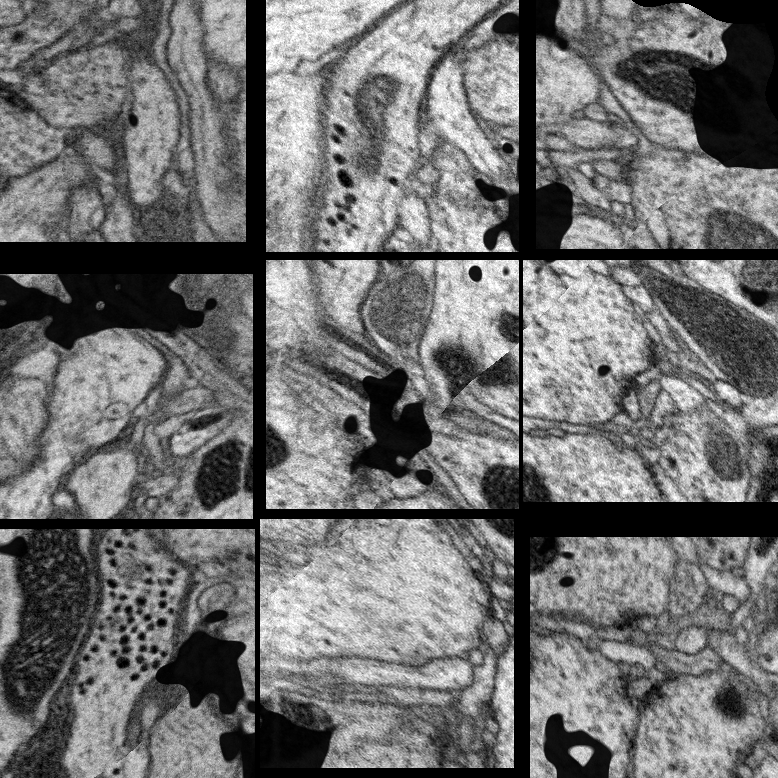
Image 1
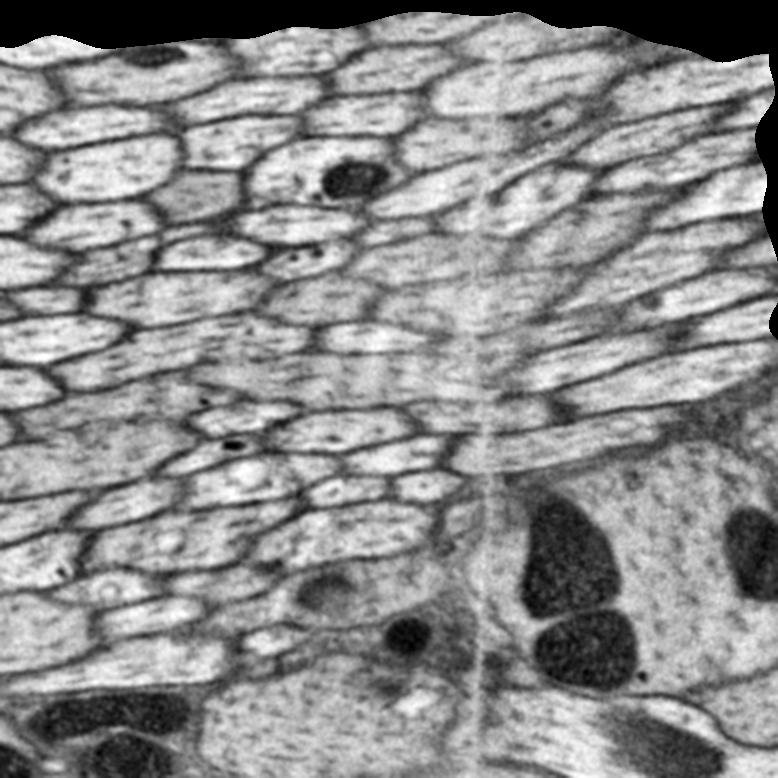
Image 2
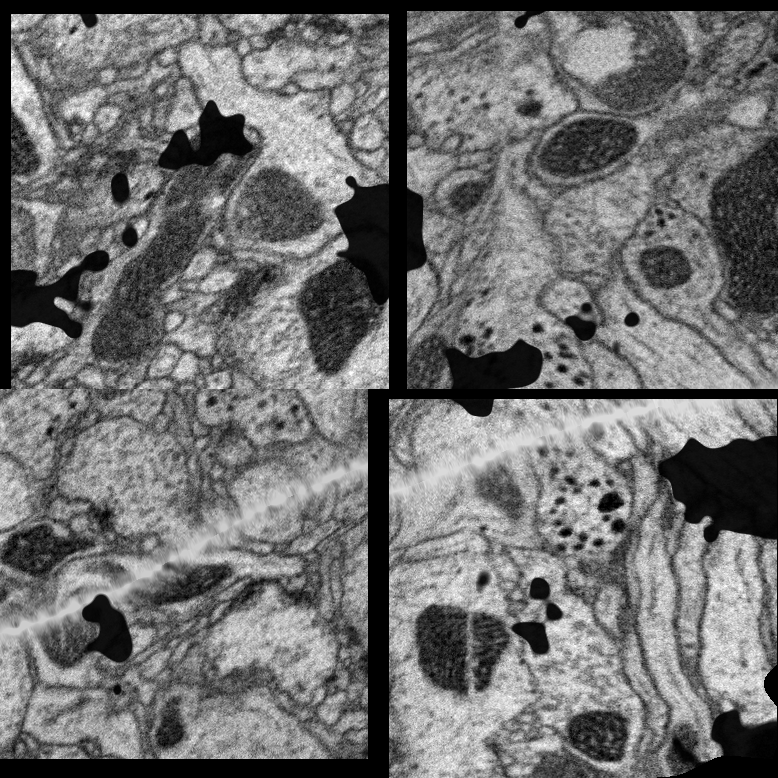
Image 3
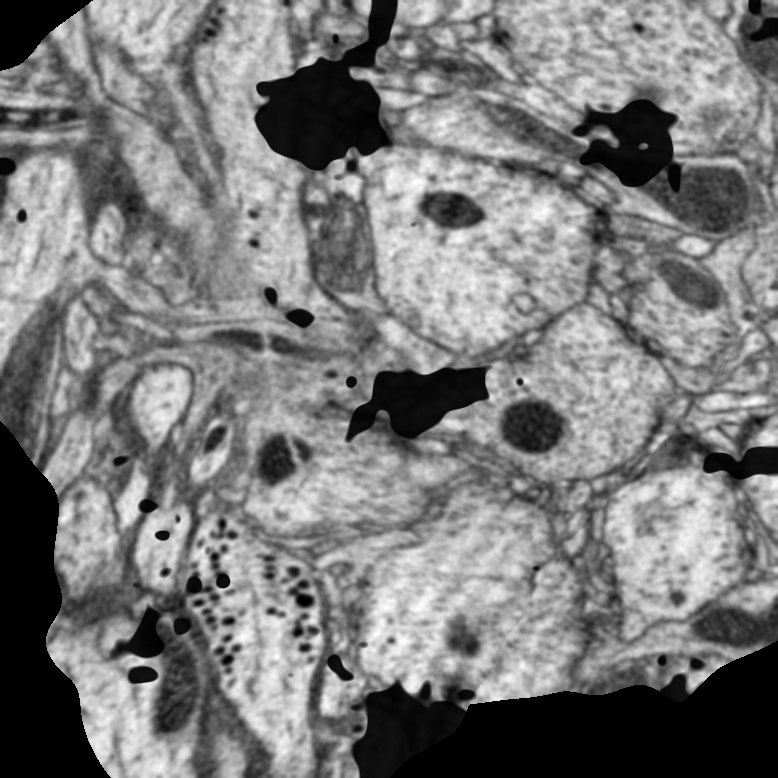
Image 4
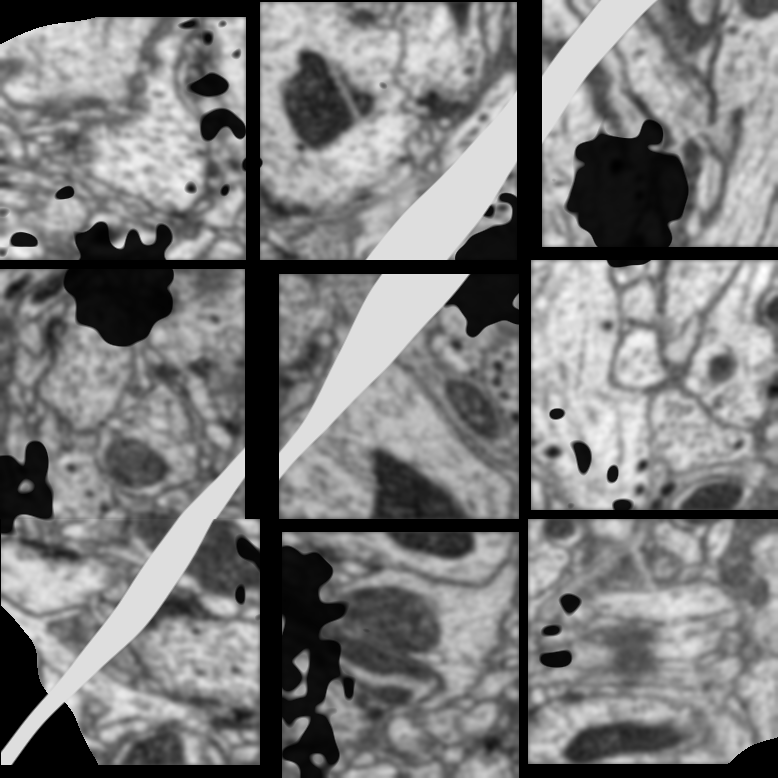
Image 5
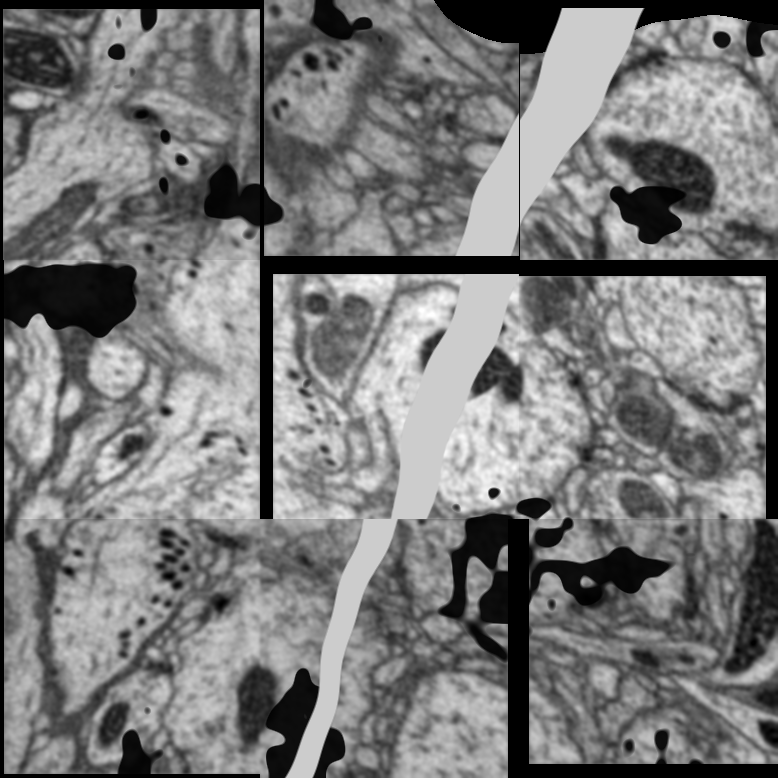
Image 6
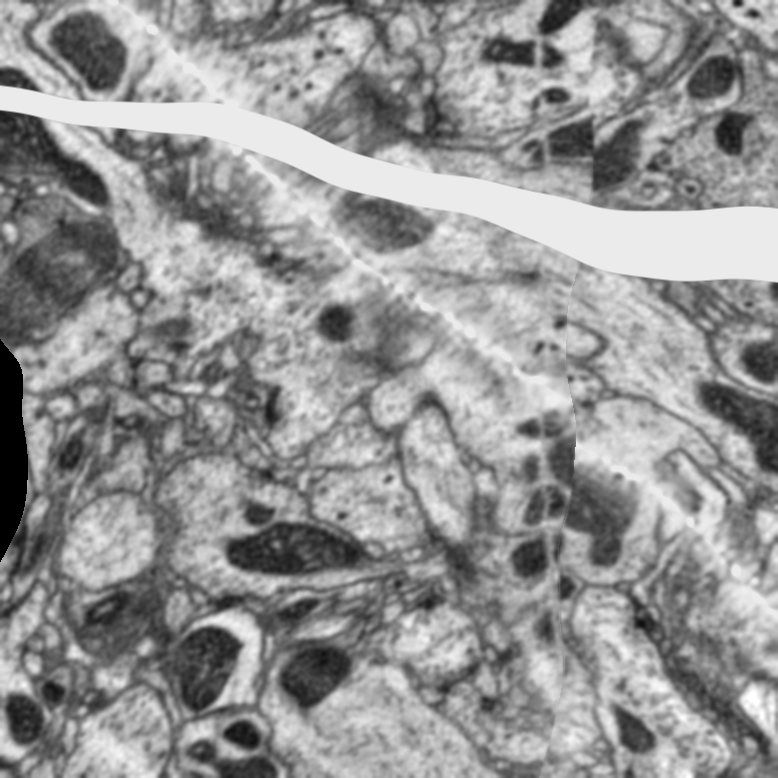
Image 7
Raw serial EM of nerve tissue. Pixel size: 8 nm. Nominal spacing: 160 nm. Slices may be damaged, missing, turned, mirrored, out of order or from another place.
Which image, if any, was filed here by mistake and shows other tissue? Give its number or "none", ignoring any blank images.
2

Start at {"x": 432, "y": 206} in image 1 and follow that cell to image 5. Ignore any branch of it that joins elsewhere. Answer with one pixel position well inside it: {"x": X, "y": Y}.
{"x": 396, "y": 488}

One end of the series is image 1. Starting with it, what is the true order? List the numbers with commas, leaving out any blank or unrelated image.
1, 4, 6, 5, 3, 7

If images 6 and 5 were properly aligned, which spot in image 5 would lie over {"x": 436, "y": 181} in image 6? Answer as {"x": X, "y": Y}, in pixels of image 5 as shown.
{"x": 497, "y": 673}

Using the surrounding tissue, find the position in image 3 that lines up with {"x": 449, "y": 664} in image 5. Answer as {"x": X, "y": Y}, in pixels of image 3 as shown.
{"x": 272, "y": 144}

